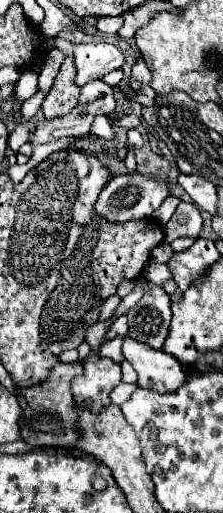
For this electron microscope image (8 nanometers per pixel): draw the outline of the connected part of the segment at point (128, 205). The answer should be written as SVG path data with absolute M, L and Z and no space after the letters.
M124 174L124 176L114 176L110 178L110 182L102 188L96 204L94 204L94 212L98 216L102 216L108 222L128 222L128 220L144 220L144 218L152 218L154 210L160 208L160 204L164 202L164 198L168 196L168 186L164 182L164 178L160 176L144 176L144 174Z

